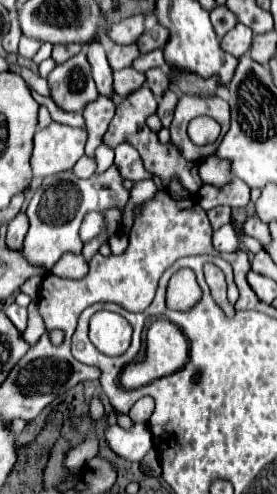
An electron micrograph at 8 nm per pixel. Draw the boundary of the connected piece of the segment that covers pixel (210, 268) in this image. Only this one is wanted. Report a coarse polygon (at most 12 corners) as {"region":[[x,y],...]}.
{"region":[[206,264],[206,278],[212,298],[228,318],[236,314],[226,300],[226,280],[222,270]]}

